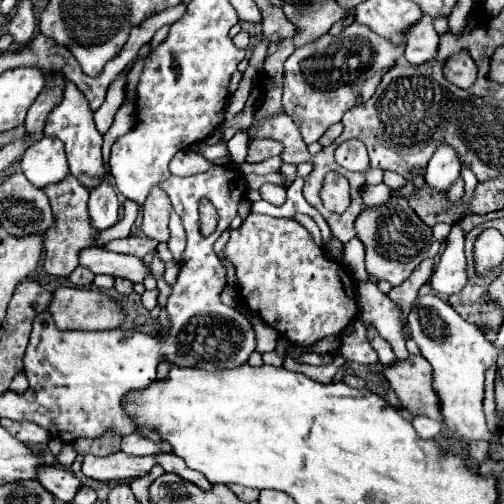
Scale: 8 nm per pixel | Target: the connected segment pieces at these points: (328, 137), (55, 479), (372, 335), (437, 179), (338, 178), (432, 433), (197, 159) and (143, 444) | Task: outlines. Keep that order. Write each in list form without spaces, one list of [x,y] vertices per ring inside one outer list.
[[[335,123],[331,129],[327,129],[325,131],[325,135],[319,139],[319,143],[325,147],[325,145],[331,145],[339,135],[341,135],[341,131],[343,131],[343,125],[341,123]]]
[[[43,465],[41,469],[37,469],[37,477],[49,493],[53,493],[57,499],[65,503],[69,503],[81,487],[81,481],[71,471],[57,465]]]
[[[369,325],[367,327],[367,339],[371,341],[371,347],[377,351],[377,355],[379,355],[379,363],[381,365],[391,365],[393,361],[395,361],[395,355],[393,355],[393,349],[391,349],[391,345],[377,333],[377,329],[373,327],[373,325]]]
[[[443,145],[431,157],[431,161],[427,165],[425,181],[429,187],[433,187],[441,193],[447,193],[451,189],[451,185],[459,179],[459,173],[461,173],[461,163],[459,163],[455,151],[451,147]]]
[[[327,173],[325,185],[321,187],[321,201],[329,211],[343,213],[351,201],[349,181],[345,181],[345,177],[339,173]]]
[[[415,415],[411,419],[411,423],[413,423],[413,427],[421,439],[435,439],[441,431],[441,423],[431,419],[431,417],[425,417],[425,415]]]
[[[179,151],[169,163],[169,169],[173,169],[173,175],[195,175],[199,171],[209,171],[211,167],[215,167],[213,161],[193,151]]]
[[[131,433],[131,435],[125,435],[121,439],[121,451],[125,451],[127,455],[157,455],[159,451],[169,453],[171,447],[165,441],[153,443],[151,439],[145,439],[145,437]]]

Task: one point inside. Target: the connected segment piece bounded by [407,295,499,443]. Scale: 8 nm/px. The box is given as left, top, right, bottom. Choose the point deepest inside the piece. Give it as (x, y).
(459, 354)

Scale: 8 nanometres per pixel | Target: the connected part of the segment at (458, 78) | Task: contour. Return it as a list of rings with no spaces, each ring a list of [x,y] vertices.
[[[461,49],[459,53],[451,55],[445,63],[443,63],[443,73],[445,79],[449,83],[455,83],[457,87],[469,87],[475,81],[477,75],[477,65],[475,61],[469,57],[469,53],[465,53],[465,49]]]

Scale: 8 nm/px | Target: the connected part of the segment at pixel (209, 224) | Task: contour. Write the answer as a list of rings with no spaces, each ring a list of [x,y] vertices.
[[[201,201],[199,209],[201,209],[201,233],[203,233],[203,235],[209,235],[209,233],[213,233],[215,227],[217,227],[215,207],[213,207],[209,201]]]

